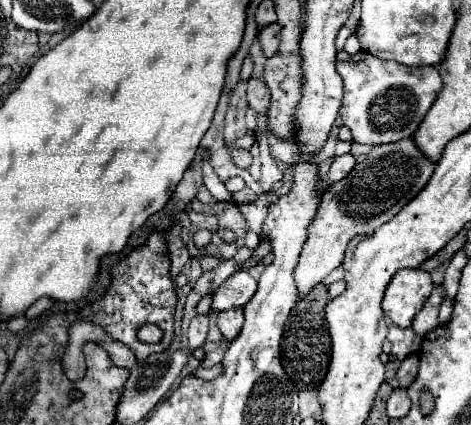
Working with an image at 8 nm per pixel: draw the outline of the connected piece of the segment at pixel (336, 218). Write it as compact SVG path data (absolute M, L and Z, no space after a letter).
M403 139L387 145L375 145L365 159L357 161L353 171L333 183L319 205L317 217L309 227L309 239L303 245L299 263L295 267L295 281L299 295L307 295L325 275L337 269L343 261L347 243L357 235L369 235L389 219L393 219L429 181L435 163L429 161L421 149L417 149L415 139Z

